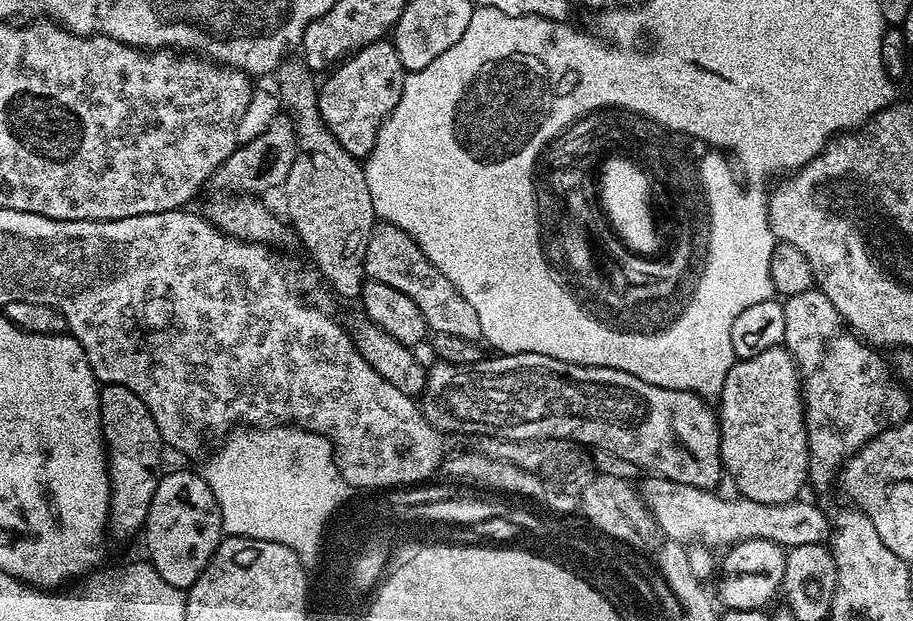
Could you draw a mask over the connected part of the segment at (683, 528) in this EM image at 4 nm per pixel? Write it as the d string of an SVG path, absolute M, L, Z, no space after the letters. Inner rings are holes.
M648 474L645 477L644 485L639 485L639 494L643 497L649 517L670 540L695 541L707 544L713 550L724 550L746 539L766 539L787 550L794 546L823 544L830 536L830 516L805 498L785 504L763 504L743 498L727 500L724 496L715 496L715 491L686 486L664 476Z

